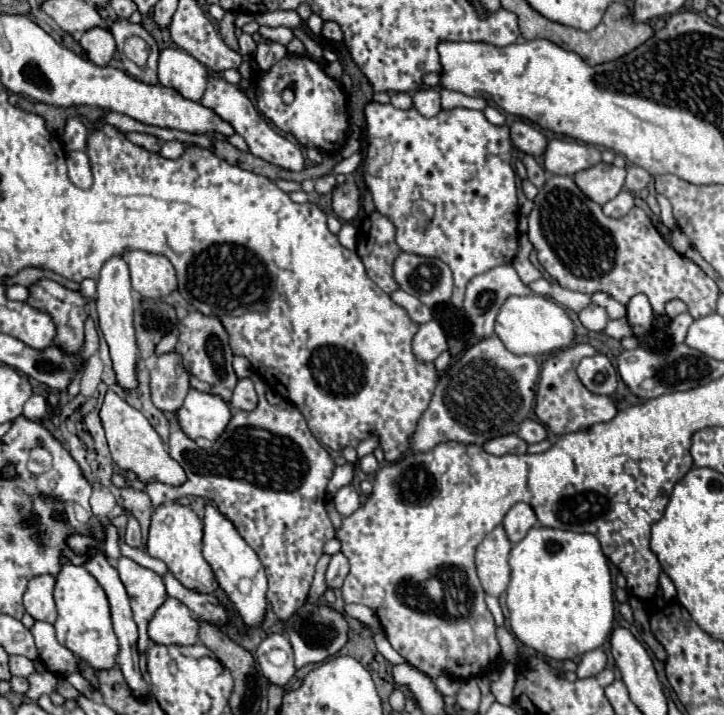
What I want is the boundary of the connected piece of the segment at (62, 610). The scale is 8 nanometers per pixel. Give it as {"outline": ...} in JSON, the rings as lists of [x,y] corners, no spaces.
{"outline":[[[64,563],[62,571],[56,577],[54,601],[58,607],[58,619],[54,623],[58,643],[62,643],[66,649],[78,655],[78,659],[94,671],[110,671],[110,667],[116,667],[118,639],[112,629],[106,593],[98,585],[98,581],[84,567]]]}

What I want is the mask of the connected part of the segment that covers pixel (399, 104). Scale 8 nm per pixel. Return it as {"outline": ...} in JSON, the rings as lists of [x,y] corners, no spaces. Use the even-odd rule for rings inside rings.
{"outline":[[[394,93],[392,95],[392,105],[396,109],[412,109],[414,103],[412,103],[412,97],[408,93]]]}

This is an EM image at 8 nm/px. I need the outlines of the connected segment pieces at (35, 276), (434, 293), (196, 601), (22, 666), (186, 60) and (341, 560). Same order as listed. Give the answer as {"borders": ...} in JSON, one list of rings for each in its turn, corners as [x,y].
{"borders":[[[[22,269],[20,273],[16,273],[16,275],[12,275],[12,277],[6,277],[6,279],[4,279],[4,285],[26,285],[26,287],[28,287],[28,285],[32,285],[32,283],[36,283],[38,279],[44,279],[44,277],[54,279],[54,281],[58,281],[58,283],[62,283],[64,287],[68,287],[68,289],[78,289],[78,283],[60,277],[60,275],[56,275],[54,271],[50,271],[50,269]]],[[[400,253],[394,261],[394,281],[428,307],[448,303],[452,297],[452,271],[440,259]]],[[[170,571],[162,579],[166,585],[168,597],[174,597],[180,603],[184,603],[194,613],[194,617],[210,621],[210,623],[220,623],[226,619],[224,607],[214,595],[204,595],[204,593],[196,593],[196,591],[186,589]]],[[[12,655],[10,657],[10,673],[18,675],[18,677],[30,677],[34,673],[34,663],[26,657]]],[[[164,49],[158,59],[160,85],[176,89],[190,101],[200,101],[208,83],[208,69],[182,49]]],[[[342,553],[332,555],[330,565],[328,565],[328,571],[326,571],[326,585],[328,585],[328,589],[342,587],[342,581],[348,575],[348,569],[350,569],[348,567],[348,559]]]]}

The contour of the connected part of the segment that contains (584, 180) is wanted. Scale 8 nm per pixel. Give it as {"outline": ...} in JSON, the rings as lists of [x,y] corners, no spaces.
{"outline":[[[598,163],[574,175],[576,185],[598,205],[604,205],[610,199],[614,199],[622,191],[624,179],[626,179],[626,169],[614,167],[610,163]]]}

